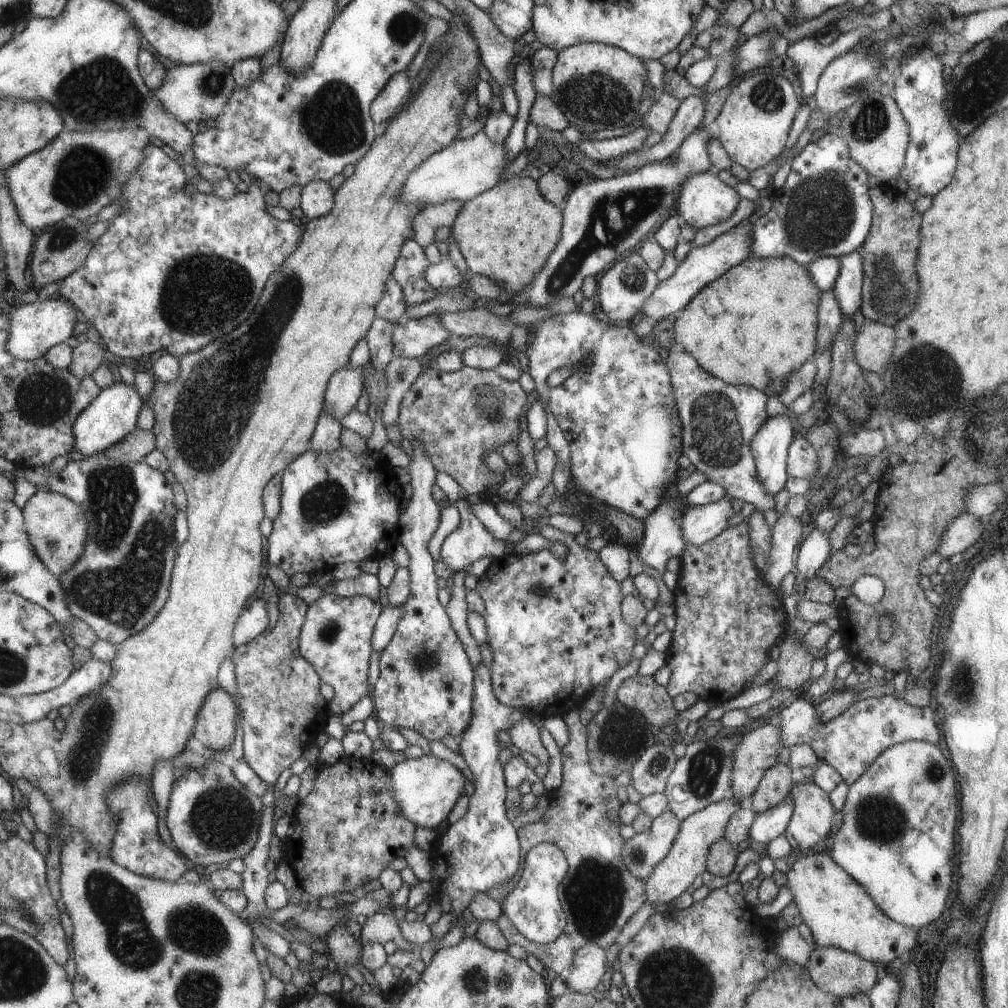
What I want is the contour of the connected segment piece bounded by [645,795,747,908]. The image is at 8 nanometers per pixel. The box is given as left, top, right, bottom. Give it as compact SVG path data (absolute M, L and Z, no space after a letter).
M728 795L718 802L708 805L691 815L688 815L681 822L681 832L678 833L668 856L656 866L654 872L646 879L645 894L653 904L670 904L672 900L681 896L682 892L690 886L690 882L702 874L706 868L707 854L710 847L725 834L725 828L734 813L737 813L745 804L734 796Z

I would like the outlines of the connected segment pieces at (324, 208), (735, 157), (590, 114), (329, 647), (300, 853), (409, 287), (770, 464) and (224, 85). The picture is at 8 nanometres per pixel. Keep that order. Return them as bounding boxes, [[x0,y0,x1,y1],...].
[[299,181,335,220],[716,74,798,172],[552,42,646,131],[299,593,382,716],[284,754,416,904],[392,238,436,305],[751,414,796,495],[153,62,236,123]]

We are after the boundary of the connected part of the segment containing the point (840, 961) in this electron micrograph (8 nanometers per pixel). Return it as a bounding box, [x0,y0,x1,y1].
[807,946,880,999]

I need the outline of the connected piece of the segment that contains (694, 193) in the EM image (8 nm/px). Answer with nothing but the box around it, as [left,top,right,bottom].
[678,170,740,230]

